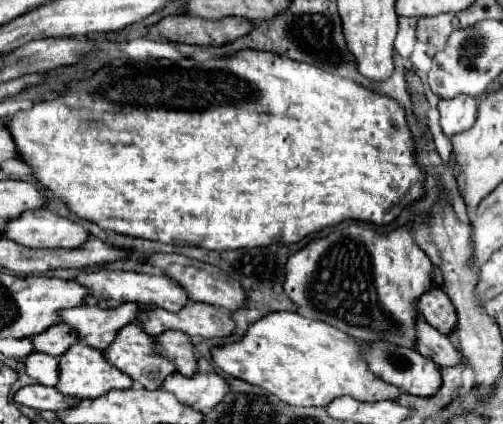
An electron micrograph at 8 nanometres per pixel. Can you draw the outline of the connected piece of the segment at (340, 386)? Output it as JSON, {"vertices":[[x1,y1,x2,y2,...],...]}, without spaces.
{"vertices":[[272,311,264,315,248,327,240,341,212,347,210,355,214,365,224,373,258,385,296,407,324,407,342,395,350,395,358,401,396,399,400,395,398,387,382,381,368,369,360,347,350,335,292,311]]}

